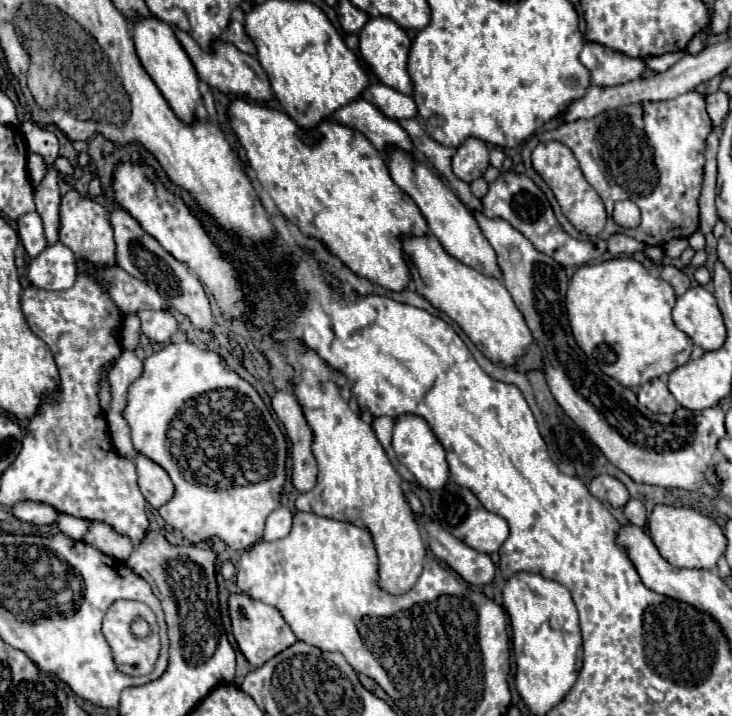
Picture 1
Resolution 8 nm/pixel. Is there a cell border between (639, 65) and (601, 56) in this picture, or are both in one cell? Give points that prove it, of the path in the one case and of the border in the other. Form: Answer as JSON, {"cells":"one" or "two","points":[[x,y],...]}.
{"cells":"one","points":[[616,65]]}

